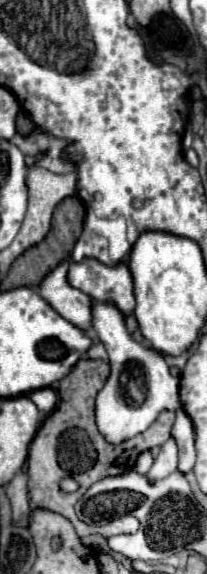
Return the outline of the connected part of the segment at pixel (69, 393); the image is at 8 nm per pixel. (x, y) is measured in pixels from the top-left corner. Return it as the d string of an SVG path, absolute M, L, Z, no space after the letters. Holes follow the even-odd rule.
M80 360L74 366L74 370L60 382L60 394L64 394L64 396L60 398L58 408L46 418L46 422L42 424L42 428L38 430L36 438L30 444L30 456L28 456L30 508L32 510L46 508L46 510L54 510L54 512L66 516L74 524L80 538L90 536L90 534L102 534L104 538L110 538L114 534L134 534L138 530L140 522L134 516L118 518L118 520L112 520L104 526L92 528L76 516L74 504L78 502L78 498L82 498L82 494L94 482L100 482L102 478L108 478L108 476L124 474L128 470L128 464L130 464L130 468L134 468L140 452L152 450L154 446L162 446L170 438L170 428L174 424L174 412L164 410L154 420L150 430L146 430L146 434L138 434L134 438L128 438L126 442L120 442L118 446L110 446L110 442L106 442L106 438L102 438L102 434L98 434L96 420L94 420L94 400L96 400L96 394L106 384L108 376L110 376L110 366L106 362L102 362L102 360ZM64 476L78 478L78 484L80 484L78 492L66 494L58 488L58 482Z

